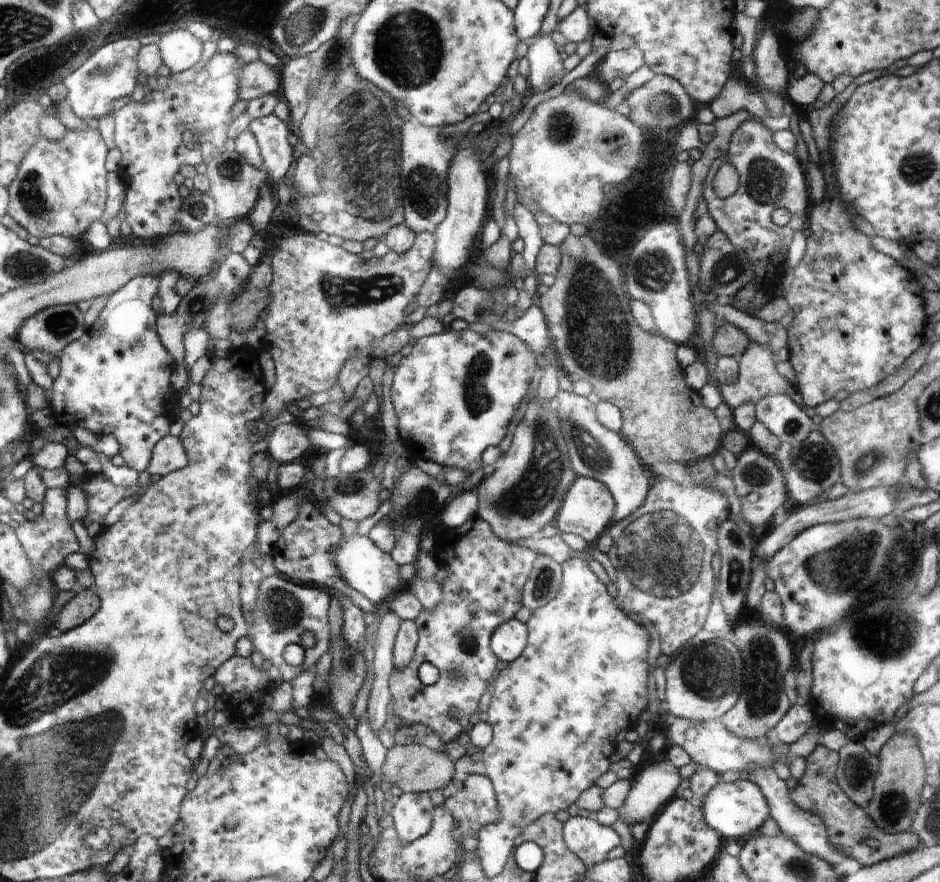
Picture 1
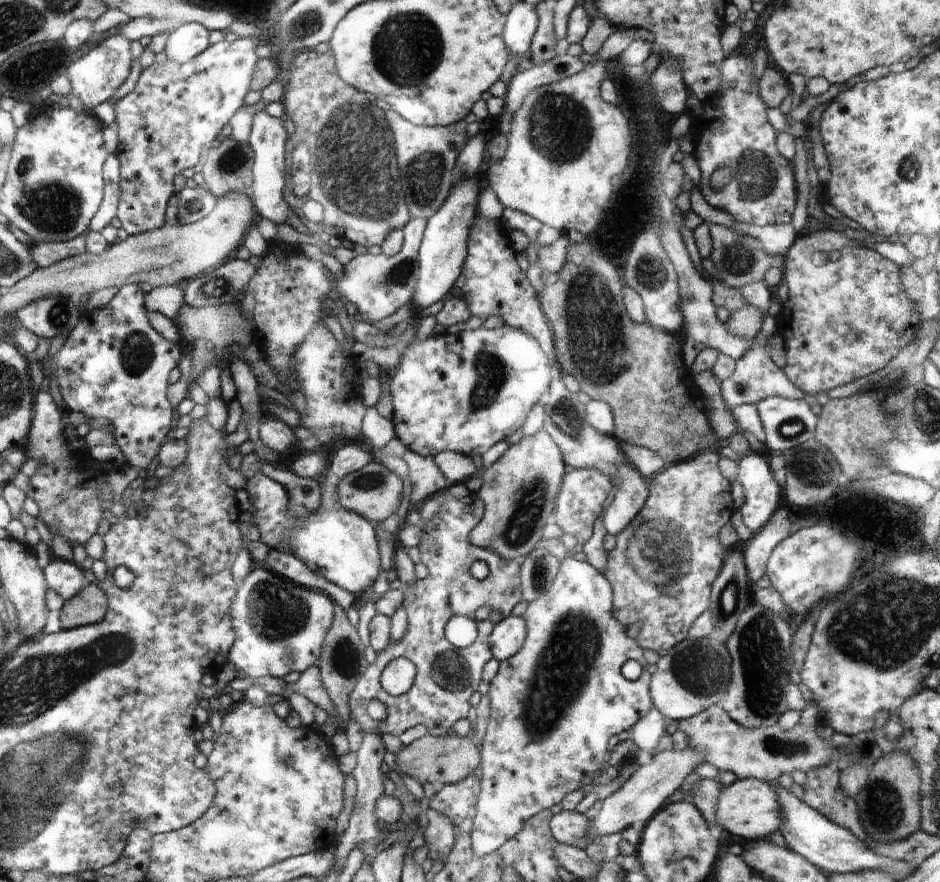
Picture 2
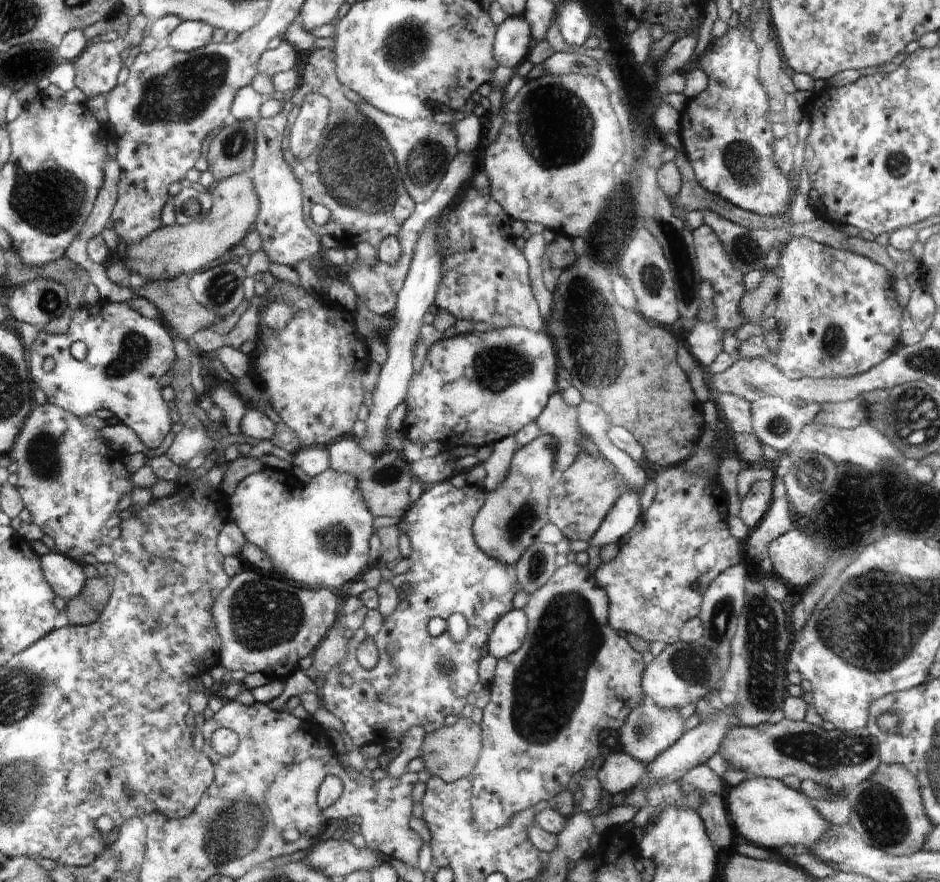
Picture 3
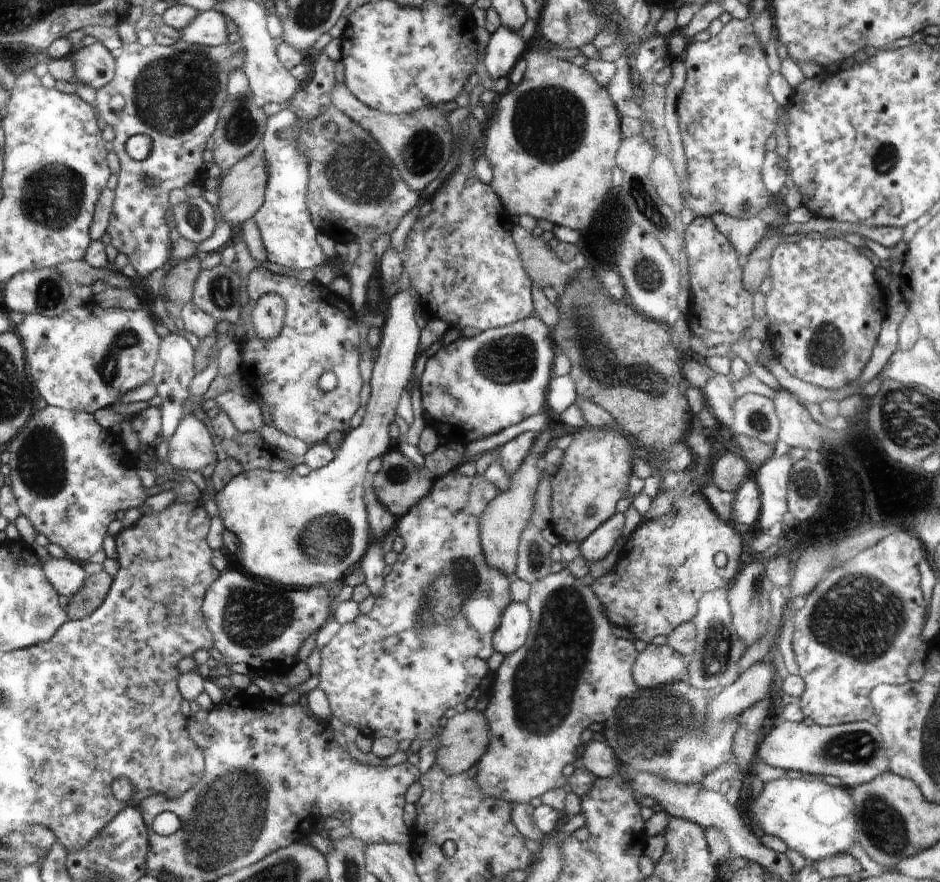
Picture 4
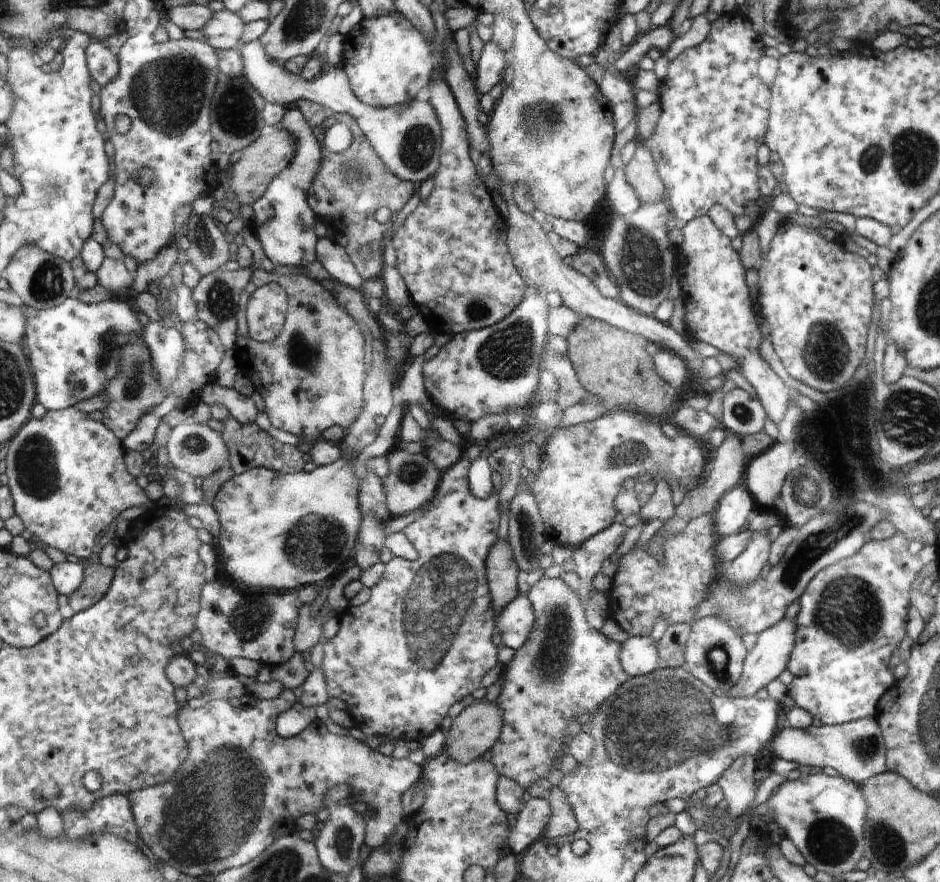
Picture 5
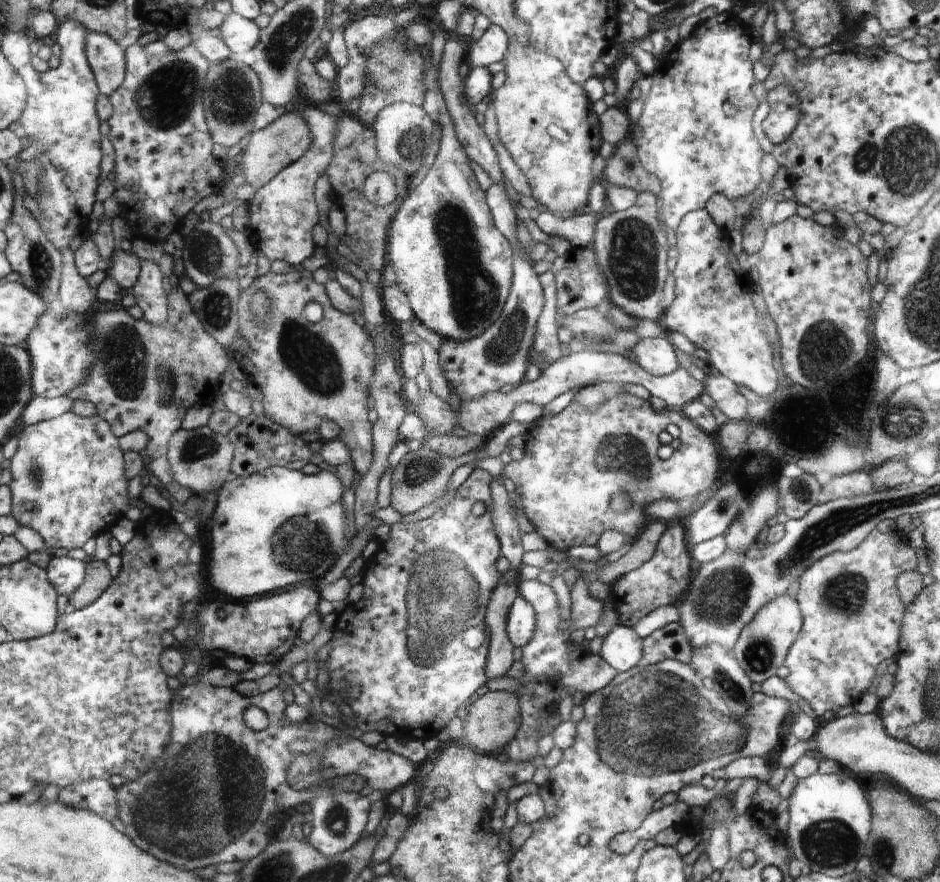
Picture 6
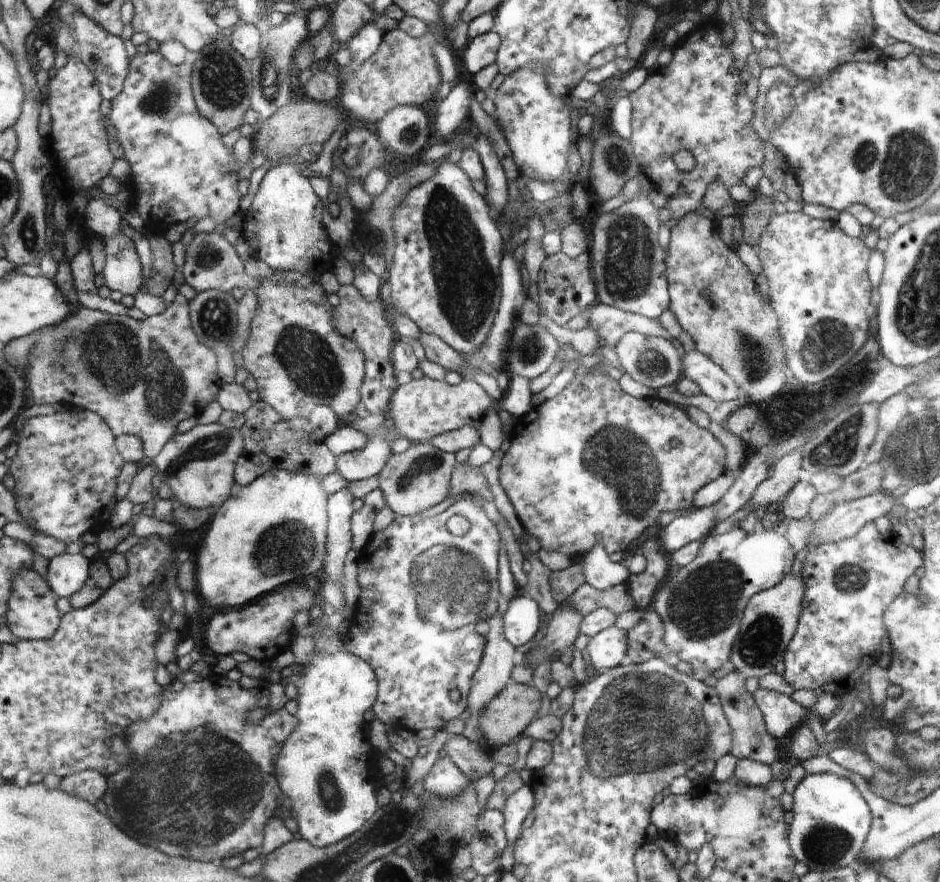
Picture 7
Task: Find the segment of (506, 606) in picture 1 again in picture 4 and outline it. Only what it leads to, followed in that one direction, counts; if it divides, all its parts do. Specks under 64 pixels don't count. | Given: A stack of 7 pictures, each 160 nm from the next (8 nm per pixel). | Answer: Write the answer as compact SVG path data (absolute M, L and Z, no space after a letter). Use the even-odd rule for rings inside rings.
M457 471L445 474L442 478L437 478L431 484L430 492L418 504L410 509L404 518L398 519L399 535L404 539L404 550L398 553L398 560L392 565L392 571L384 576L382 590L375 595L374 607L368 614L359 613L358 618L352 624L344 624L336 633L336 636L322 648L320 664L320 688L327 694L331 715L339 718L341 722L353 726L364 737L372 740L376 738L394 738L398 742L402 740L428 741L440 732L440 718L444 712L456 704L466 703L470 694L476 690L482 678L488 674L488 658L494 654L492 648L492 636L496 636L500 616L504 611L504 606L510 605L510 580L502 574L502 571L491 567L486 562L484 548L481 546L481 518L488 506L492 504L494 498L498 496L499 490L496 484L487 479L485 475L466 476ZM388 638L398 638L398 644L393 651L388 653L385 649L385 641Z

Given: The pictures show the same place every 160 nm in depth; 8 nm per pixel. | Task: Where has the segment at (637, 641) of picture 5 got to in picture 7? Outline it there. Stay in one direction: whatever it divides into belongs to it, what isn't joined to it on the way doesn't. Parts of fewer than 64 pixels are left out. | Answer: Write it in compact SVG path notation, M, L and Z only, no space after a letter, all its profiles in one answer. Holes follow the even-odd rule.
M616 625L608 627L588 641L587 649L596 672L614 669L624 662L628 652L627 632Z

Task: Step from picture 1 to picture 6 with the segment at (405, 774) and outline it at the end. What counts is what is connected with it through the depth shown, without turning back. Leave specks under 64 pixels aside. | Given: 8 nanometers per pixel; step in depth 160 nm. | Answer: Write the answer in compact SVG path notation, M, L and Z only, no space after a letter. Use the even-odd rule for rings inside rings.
M489 691L480 695L467 707L468 714L462 721L463 732L459 743L464 747L470 747L477 752L497 752L498 748L504 748L506 744L517 734L520 728L520 702L516 692Z

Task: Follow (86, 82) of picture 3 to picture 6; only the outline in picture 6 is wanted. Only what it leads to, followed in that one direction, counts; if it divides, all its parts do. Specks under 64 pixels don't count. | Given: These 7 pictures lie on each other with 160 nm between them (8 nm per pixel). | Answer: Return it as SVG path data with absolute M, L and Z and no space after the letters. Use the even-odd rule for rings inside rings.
M89 31L85 46L85 53L88 55L93 73L97 75L98 86L102 94L110 96L124 84L125 74L128 72L128 56L125 50L110 35Z

